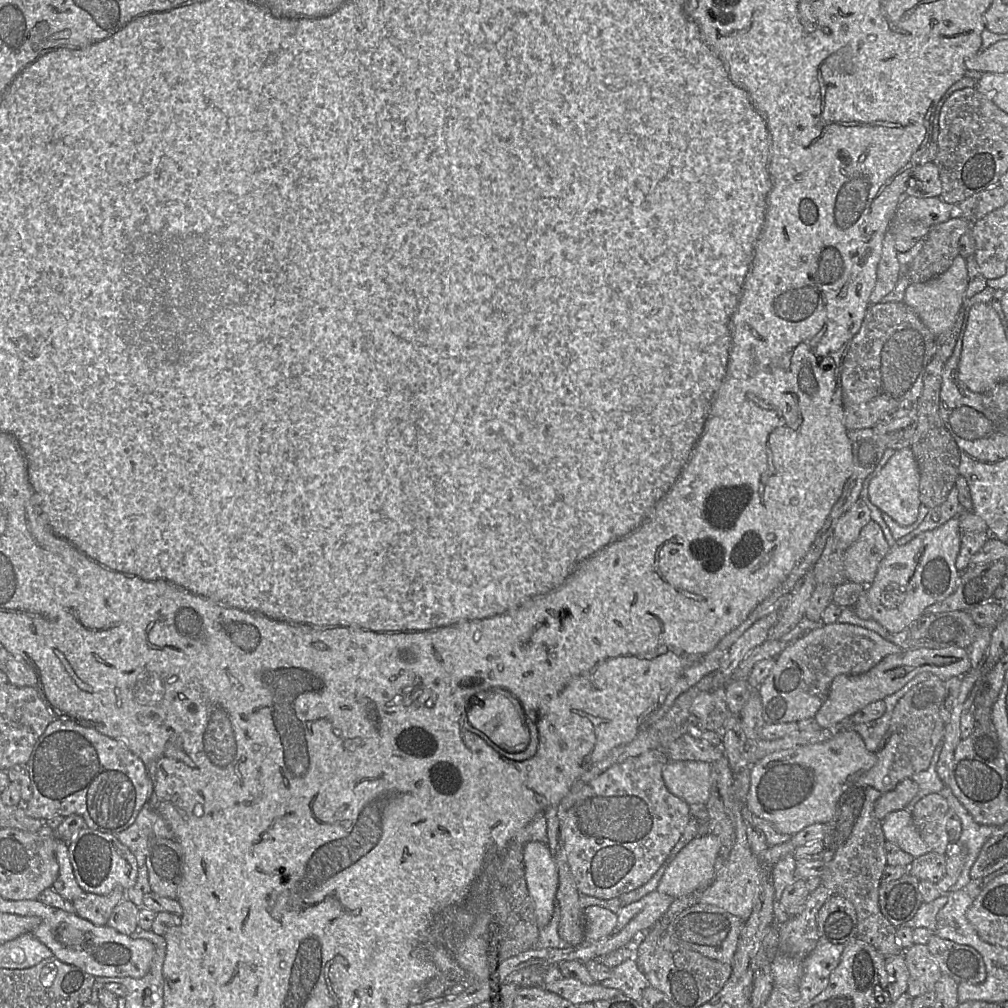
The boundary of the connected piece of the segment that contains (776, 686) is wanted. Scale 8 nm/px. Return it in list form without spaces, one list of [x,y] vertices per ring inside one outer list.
[[[822,623],[792,642],[776,657],[770,674],[758,688],[762,717],[767,724],[814,718],[827,699],[831,683],[837,675],[863,674],[887,655],[902,651],[901,647],[868,628],[850,623]]]

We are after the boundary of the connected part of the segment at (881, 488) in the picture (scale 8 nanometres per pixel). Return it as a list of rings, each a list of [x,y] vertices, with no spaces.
[[[909,446],[895,451],[892,457],[884,465],[881,472],[871,480],[868,487],[868,495],[870,501],[882,512],[891,516],[899,525],[907,526],[912,524],[918,517],[919,507],[921,505],[919,485],[920,472],[918,464],[911,447]]]

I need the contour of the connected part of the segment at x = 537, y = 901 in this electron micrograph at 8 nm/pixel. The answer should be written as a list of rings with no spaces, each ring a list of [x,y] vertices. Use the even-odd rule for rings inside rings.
[[[530,842],[524,847],[525,879],[534,903],[538,929],[551,920],[558,888],[558,870],[548,844]]]

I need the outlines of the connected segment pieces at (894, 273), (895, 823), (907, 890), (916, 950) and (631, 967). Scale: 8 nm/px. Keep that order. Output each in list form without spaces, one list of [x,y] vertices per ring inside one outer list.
[[[888,228],[882,244],[882,255],[877,268],[875,287],[869,298],[870,304],[879,303],[896,286],[900,276],[897,253],[894,236]]]
[[[902,809],[890,812],[882,821],[885,840],[898,846],[913,858],[930,852],[912,821],[911,812]]]
[[[909,873],[897,880],[880,882],[880,912],[895,927],[902,926],[913,918],[922,902],[919,880]]]
[[[914,944],[904,950],[905,963],[909,970],[907,993],[911,998],[934,991],[942,976],[937,962],[925,944]]]
[[[635,956],[612,968],[610,977],[600,984],[617,989],[638,1003],[641,1003],[644,989],[650,986],[645,974],[639,969]]]

